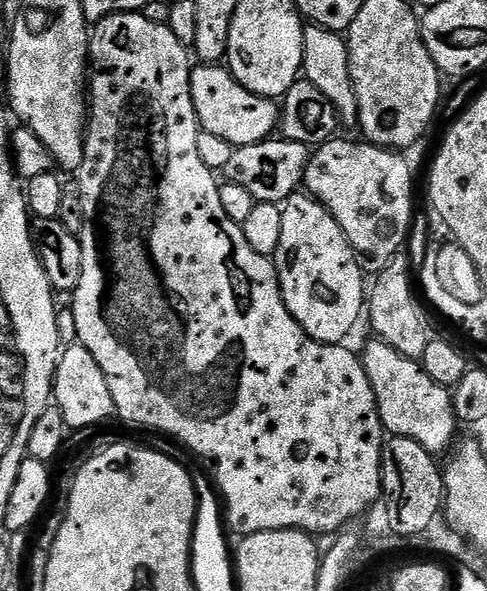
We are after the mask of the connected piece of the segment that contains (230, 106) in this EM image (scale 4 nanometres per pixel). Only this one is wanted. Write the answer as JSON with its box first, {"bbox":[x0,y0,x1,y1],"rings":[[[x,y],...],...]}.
{"bbox":[190,63,281,147],"rings":[[[200,63],[193,68],[190,79],[190,95],[194,99],[194,111],[196,118],[200,121],[201,130],[210,135],[218,135],[218,139],[226,139],[233,147],[253,145],[259,141],[269,140],[277,132],[281,106],[271,97],[252,94],[236,81],[234,74],[219,64]]]}

